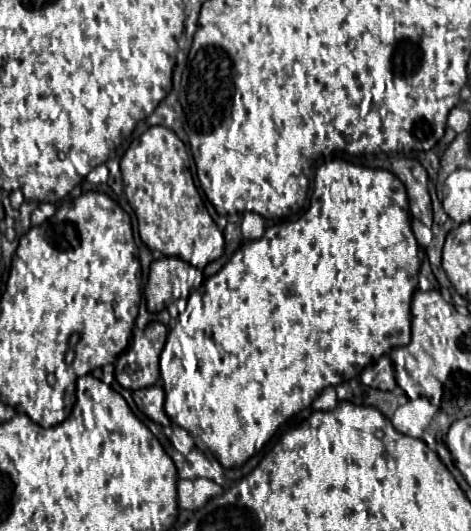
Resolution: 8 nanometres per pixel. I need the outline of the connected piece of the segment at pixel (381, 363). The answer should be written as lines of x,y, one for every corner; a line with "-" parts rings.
383,355
373,365
365,367
361,373
361,381
373,389
393,391
397,387
397,383
395,383
395,369
393,369
391,359
387,355

